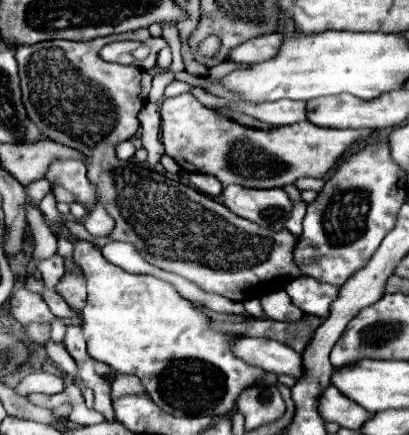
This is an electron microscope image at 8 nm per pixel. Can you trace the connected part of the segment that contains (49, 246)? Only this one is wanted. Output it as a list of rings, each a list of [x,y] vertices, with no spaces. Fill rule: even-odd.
[[[32,202],[26,204],[26,218],[28,218],[30,230],[32,230],[34,240],[36,240],[36,246],[34,246],[32,256],[36,260],[46,260],[46,258],[56,256],[56,242],[58,240],[56,240],[54,232],[50,230],[50,226],[46,224],[44,214]]]

